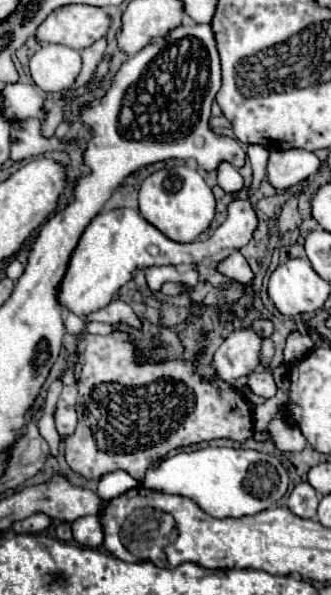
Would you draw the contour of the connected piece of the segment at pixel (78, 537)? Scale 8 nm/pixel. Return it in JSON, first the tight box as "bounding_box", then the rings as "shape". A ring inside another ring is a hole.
{"bounding_box":[72,516,102,548],"shape":[[[82,516],[72,522],[72,536],[78,544],[98,548],[102,544],[102,524],[98,516]]]}

